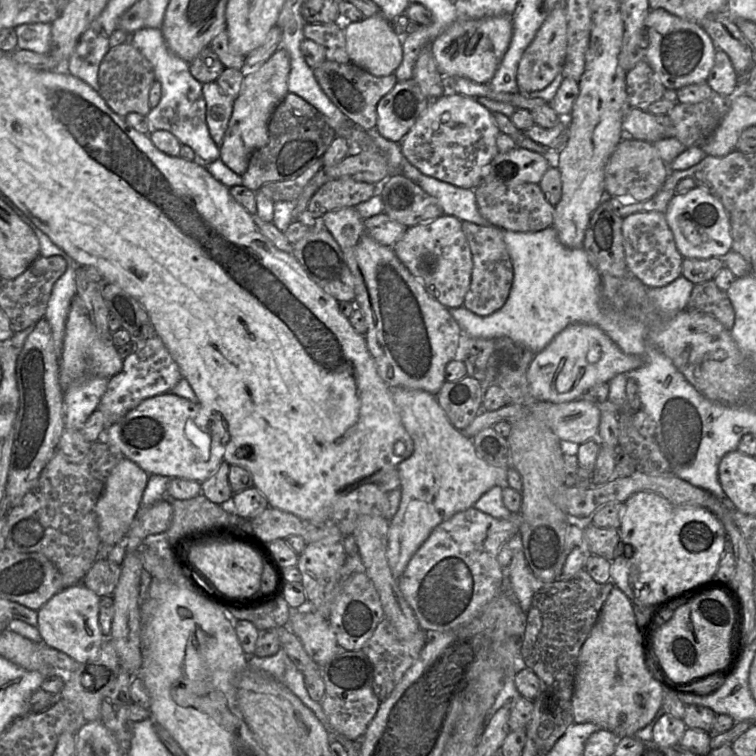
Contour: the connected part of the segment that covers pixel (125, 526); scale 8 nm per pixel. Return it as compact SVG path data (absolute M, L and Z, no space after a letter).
M122 458L109 474L104 490L96 504L99 536L104 548L111 548L121 542L128 534L138 513L150 474L138 464Z

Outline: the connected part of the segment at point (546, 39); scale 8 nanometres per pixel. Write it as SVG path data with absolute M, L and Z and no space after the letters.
M565 1L558 3L548 14L534 39L524 51L517 70L520 94L541 91L562 72L567 48L567 17Z

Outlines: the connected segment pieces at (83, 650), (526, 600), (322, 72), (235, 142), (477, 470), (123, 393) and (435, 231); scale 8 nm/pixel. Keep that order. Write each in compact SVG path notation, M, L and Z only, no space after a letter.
M82 583L62 589L38 611L38 630L43 643L84 664L96 659L105 637L99 625L99 606L102 597Z
M519 534L508 541L512 550L512 559L506 569L513 595L524 612L528 612L534 594L544 585L540 583L525 560L521 537Z
M325 60L313 69L316 81L335 106L357 127L372 130L377 124L377 104L398 82L396 76L376 77L353 63Z
M279 47L259 67L248 70L242 82L242 90L234 101L233 111L223 140L219 145L219 158L234 173L244 174L252 153L268 141L268 122L277 105L288 93L290 58L287 51Z
M392 388L392 397L402 424L414 442L413 454L396 468L401 480L401 500L388 530L388 564L393 576L398 579L431 532L456 513L473 508L494 486L507 483L508 469L494 467L482 460L476 453L472 439L453 427L434 395L422 390Z
M155 334L130 343L132 353L123 360L122 370L108 380L107 389L97 407L104 416L105 431L145 399L171 392L182 378L178 365L159 336Z
M442 215L409 227L391 248L410 273L424 285L429 295L448 309L463 306L471 283L473 259L461 220Z

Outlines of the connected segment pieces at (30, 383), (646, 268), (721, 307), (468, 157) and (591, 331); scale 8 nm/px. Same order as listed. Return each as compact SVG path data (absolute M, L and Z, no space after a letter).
M40 319L28 335L16 362L19 408L15 421L13 449L6 496L15 507L36 485L38 478L58 450L65 431L64 392L59 382L59 360L48 321Z
M640 212L623 219L623 247L629 275L638 278L646 287L664 287L682 276L683 257L678 252L665 213Z
M714 280L694 285L687 309L711 315L729 331L734 325L733 306L727 293L720 290Z
M447 91L430 100L399 144L405 158L422 174L474 190L482 183L488 166L499 153L496 145L499 133L492 113L485 106L476 99Z
M574 323L560 332L534 359L526 371L529 392L535 401L566 403L579 399L591 387L642 365L641 357L626 355L600 328Z

